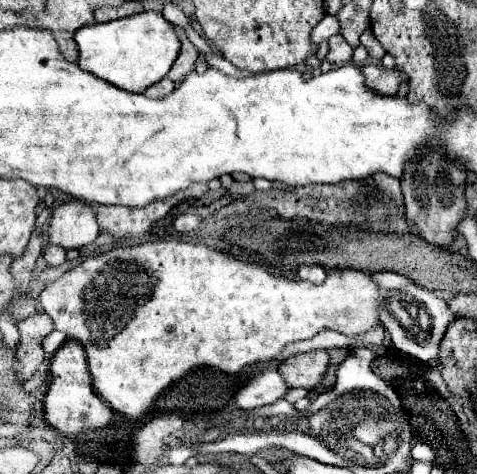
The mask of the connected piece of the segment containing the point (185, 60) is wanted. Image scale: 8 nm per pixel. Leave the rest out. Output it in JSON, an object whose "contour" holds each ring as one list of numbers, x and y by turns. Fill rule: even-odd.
{"contour":[[177,28,177,34,179,34,179,38,181,38,183,48,181,48,181,54,179,54,177,62,173,64,173,68,171,68,169,74,167,74,173,82,179,82,179,80,183,80,183,76,187,76,189,72,193,72,195,62,197,62,197,58,199,58,199,50,197,50,197,48,193,46,193,42,187,38,185,30,183,30,183,28]]}

